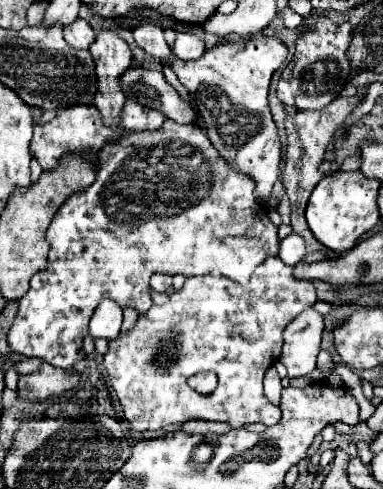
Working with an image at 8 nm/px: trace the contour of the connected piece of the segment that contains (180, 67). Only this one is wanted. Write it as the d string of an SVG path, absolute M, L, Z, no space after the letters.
M265 33L253 37L231 37L207 49L197 61L171 59L179 81L189 89L199 115L207 123L207 137L219 155L239 173L255 181L255 197L265 205L281 171L281 141L271 119L267 93L273 73L287 57L287 47Z

